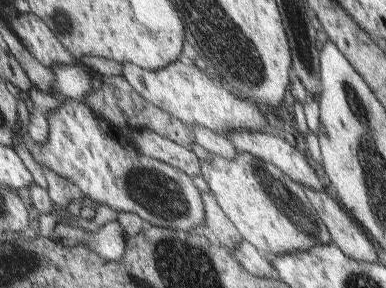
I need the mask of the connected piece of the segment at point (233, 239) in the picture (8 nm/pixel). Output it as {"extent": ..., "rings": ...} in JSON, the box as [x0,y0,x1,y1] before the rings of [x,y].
{"extent":[201,191,243,249],"rings":[[[202,191],[201,195],[203,196],[203,209],[207,211],[206,216],[204,216],[204,228],[210,230],[226,249],[236,248],[243,240],[240,232],[224,214],[222,208],[218,206],[216,197],[212,196],[212,192]]]}

